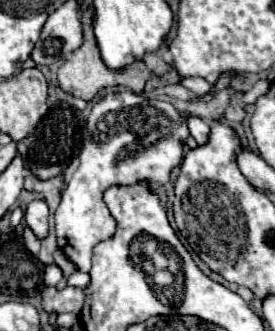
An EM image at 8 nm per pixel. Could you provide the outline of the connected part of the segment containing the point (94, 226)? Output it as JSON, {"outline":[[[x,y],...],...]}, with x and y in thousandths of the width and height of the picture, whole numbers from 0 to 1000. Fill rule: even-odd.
{"outline":[[[480,275],[378,287],[335,323],[313,384],[327,420],[291,456],[291,498],[247,547],[196,644],[211,746],[291,819],[327,813],[342,740],[400,722],[422,698],[422,674],[371,607],[371,583],[400,559],[480,559],[516,541],[589,565],[618,517],[662,492],[669,426],[684,420],[676,360],[618,311],[553,305]]]}

